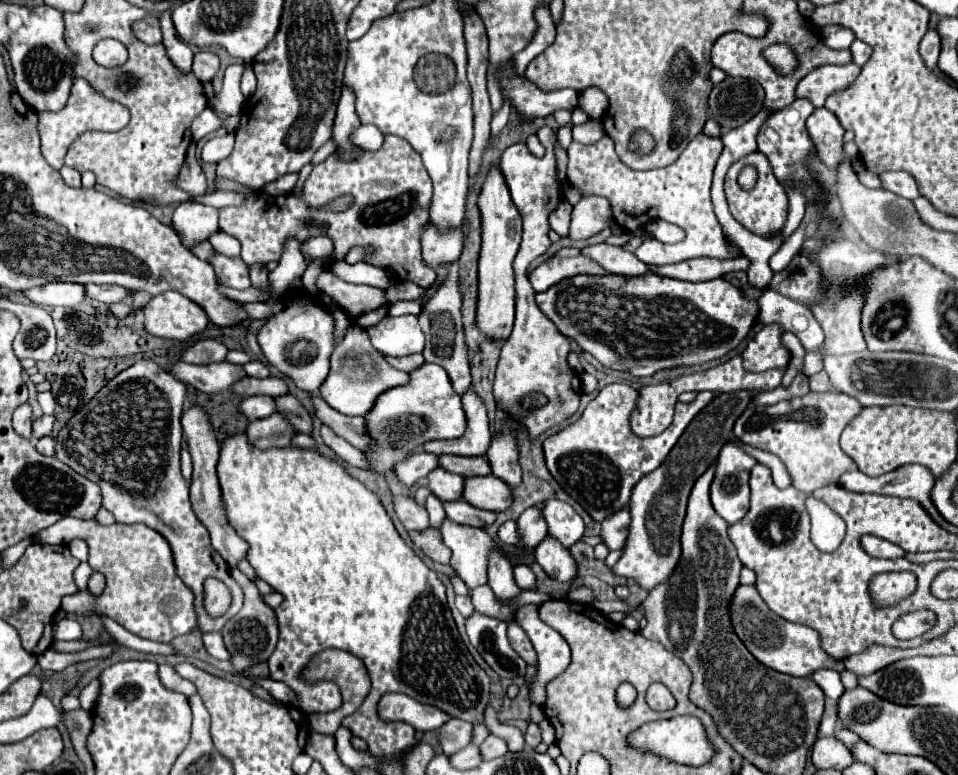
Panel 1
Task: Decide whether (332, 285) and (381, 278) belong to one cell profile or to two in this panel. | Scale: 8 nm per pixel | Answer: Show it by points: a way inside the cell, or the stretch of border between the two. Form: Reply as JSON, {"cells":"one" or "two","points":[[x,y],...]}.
{"cells":"two","points":[[332,260],[331,270],[337,276],[339,276],[339,278],[342,278],[345,282],[376,286],[377,288],[382,288],[383,290],[386,290]]}

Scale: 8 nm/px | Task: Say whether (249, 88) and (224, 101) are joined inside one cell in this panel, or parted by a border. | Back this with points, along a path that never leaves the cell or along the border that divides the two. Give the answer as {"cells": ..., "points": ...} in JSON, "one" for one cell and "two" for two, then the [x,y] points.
{"cells":"two","points":[[245,63],[245,72],[243,72],[243,78],[241,80],[240,87],[241,92],[243,93],[243,96],[245,96],[246,99]]}

